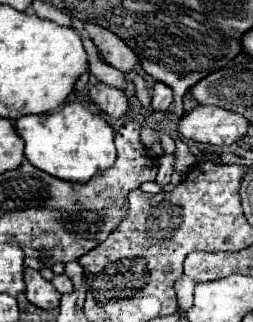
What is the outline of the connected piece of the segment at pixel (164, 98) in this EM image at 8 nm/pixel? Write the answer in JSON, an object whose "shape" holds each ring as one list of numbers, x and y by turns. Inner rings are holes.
{"shape":[[156,82,154,92,152,92,152,108,158,112,166,112,170,104,172,104,170,88,166,88,162,82]]}

